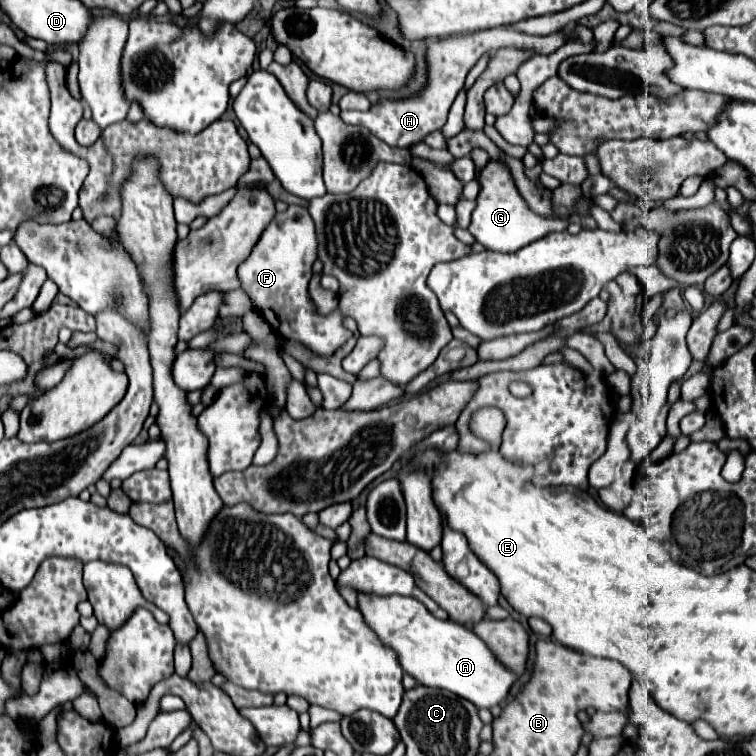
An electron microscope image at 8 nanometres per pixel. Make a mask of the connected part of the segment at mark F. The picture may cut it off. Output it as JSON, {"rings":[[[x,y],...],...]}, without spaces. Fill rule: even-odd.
{"rings":[[[289,206],[283,214],[265,228],[251,256],[239,266],[239,280],[243,290],[251,296],[255,308],[263,312],[265,320],[285,340],[297,340],[309,346],[321,356],[333,354],[353,334],[343,328],[343,316],[335,310],[329,316],[315,314],[315,306],[309,300],[307,284],[311,280],[311,266],[317,260],[315,226],[307,208]]]}

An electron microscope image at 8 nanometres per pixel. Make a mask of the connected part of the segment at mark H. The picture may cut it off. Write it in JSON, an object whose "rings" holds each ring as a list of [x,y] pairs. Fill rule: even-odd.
{"rings":[[[489,28],[489,30],[471,32],[465,36],[447,36],[447,38],[427,40],[425,42],[427,84],[421,92],[415,92],[413,96],[403,98],[403,100],[381,100],[379,104],[371,106],[367,112],[341,112],[341,118],[343,122],[351,126],[357,126],[357,124],[365,126],[389,146],[411,148],[413,144],[421,142],[427,134],[443,128],[443,124],[447,122],[449,108],[465,84],[465,76],[469,74],[469,70],[475,66],[475,62],[481,58],[483,52],[495,52],[499,46],[519,46],[519,48],[535,48],[539,50],[539,54],[551,54],[559,46],[563,46],[565,38],[567,36],[563,36],[563,30],[555,34],[547,34],[547,36],[529,36],[529,34],[515,32],[515,30]]]}

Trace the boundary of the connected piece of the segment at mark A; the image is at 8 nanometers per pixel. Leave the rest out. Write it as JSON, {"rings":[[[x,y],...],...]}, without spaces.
{"rings":[[[357,594],[357,608],[363,620],[377,638],[395,650],[403,670],[417,680],[417,684],[443,688],[461,698],[467,698],[477,708],[491,708],[501,704],[517,676],[495,660],[491,650],[463,624],[451,620],[437,620],[419,600],[409,596],[371,596]]]}

